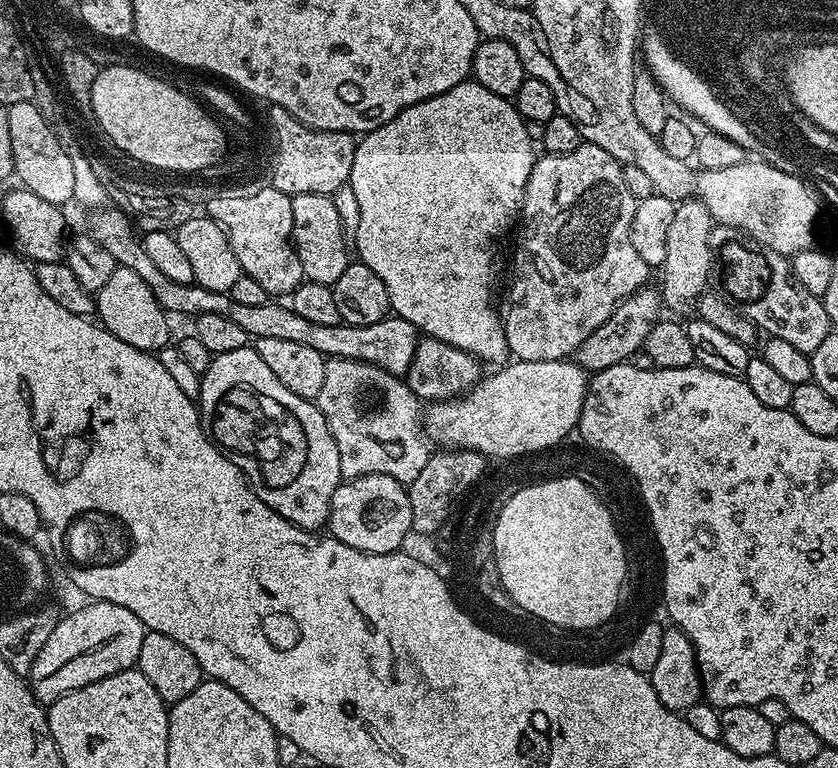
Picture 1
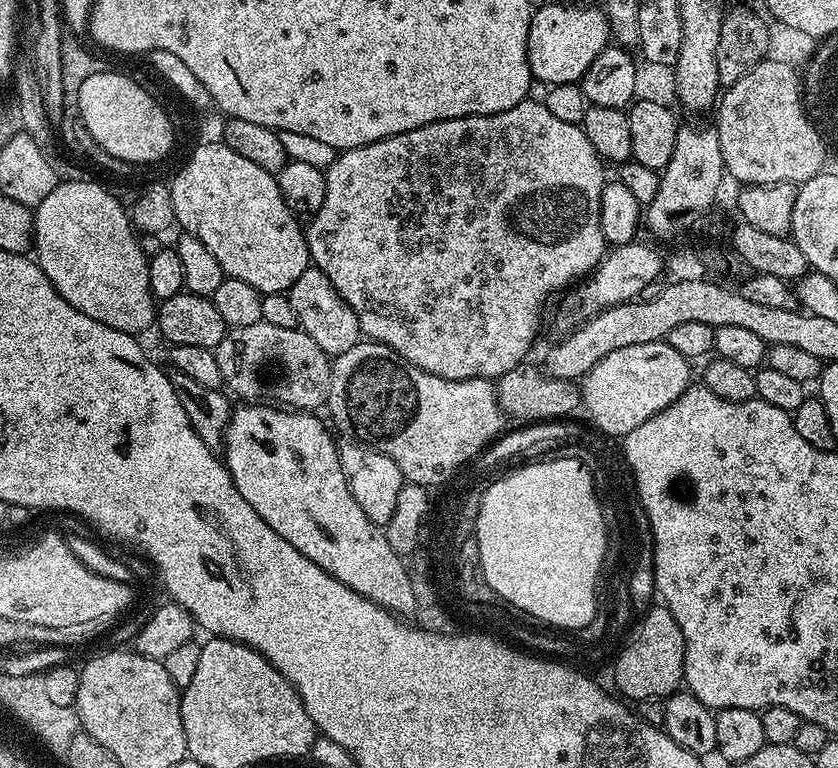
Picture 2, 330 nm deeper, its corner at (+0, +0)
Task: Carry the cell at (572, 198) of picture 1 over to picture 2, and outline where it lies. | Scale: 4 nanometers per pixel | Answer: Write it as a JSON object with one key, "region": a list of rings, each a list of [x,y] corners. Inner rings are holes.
{"region":[[[529,98],[518,102],[518,106],[510,106],[510,110],[502,110],[489,116],[450,118],[440,120],[436,124],[427,124],[418,130],[406,130],[406,134],[394,134],[390,138],[374,142],[372,156],[368,144],[368,162],[372,160],[380,162],[378,164],[380,170],[374,176],[366,174],[362,178],[358,174],[358,168],[362,168],[358,160],[364,160],[366,156],[364,152],[358,150],[362,150],[362,146],[345,148],[337,155],[336,161],[340,166],[346,164],[346,170],[350,172],[346,188],[354,188],[360,182],[362,188],[388,188],[388,244],[382,246],[382,250],[368,250],[364,254],[352,250],[352,246],[332,248],[326,244],[326,240],[320,238],[320,228],[311,219],[306,224],[306,235],[311,263],[324,271],[326,278],[330,278],[334,290],[338,290],[338,294],[342,294],[350,310],[358,314],[361,333],[367,339],[377,340],[379,344],[388,344],[403,360],[408,360],[414,366],[430,374],[438,374],[447,380],[482,378],[495,381],[496,377],[521,367],[525,363],[524,355],[531,350],[532,343],[540,332],[540,311],[543,310],[548,295],[556,291],[559,293],[595,272],[606,251],[600,225],[600,203],[606,183],[606,175],[604,176],[606,164],[594,150],[594,146],[590,146],[590,138],[586,138],[583,127],[579,124],[562,122],[550,114],[544,102]]]}

